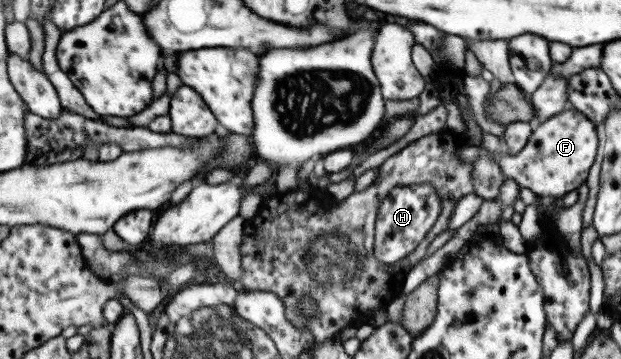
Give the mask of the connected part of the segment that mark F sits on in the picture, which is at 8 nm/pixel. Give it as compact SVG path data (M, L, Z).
M569 108L534 125L525 146L513 156L507 155L505 150L493 153L481 146L465 143L458 150L458 159L462 163L473 164L481 155L491 153L494 163L498 164L505 178L513 179L520 188L527 188L537 197L544 199L561 198L567 192L576 190L581 183L585 183L587 172L595 160L595 127L595 123L585 115Z

